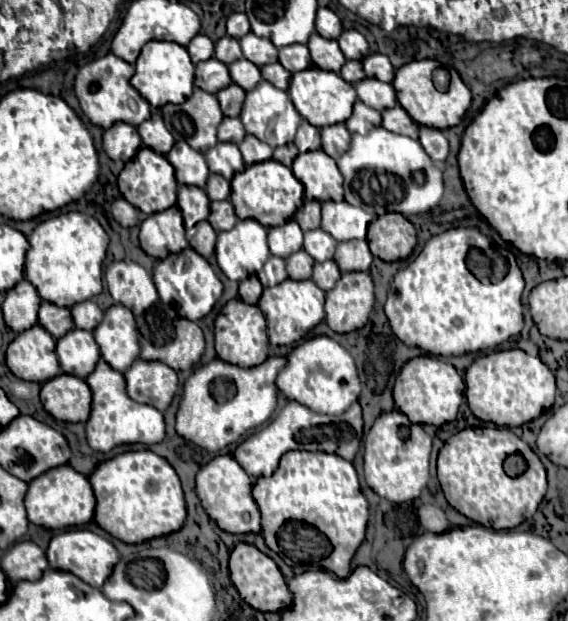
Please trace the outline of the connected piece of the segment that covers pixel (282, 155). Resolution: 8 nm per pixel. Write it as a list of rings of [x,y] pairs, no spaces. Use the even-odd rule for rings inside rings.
[[[285,144],[285,146],[279,146],[279,148],[275,148],[275,154],[273,154],[273,158],[275,158],[277,162],[285,164],[285,166],[291,166],[297,154],[299,154],[299,150],[295,148],[295,144]]]

